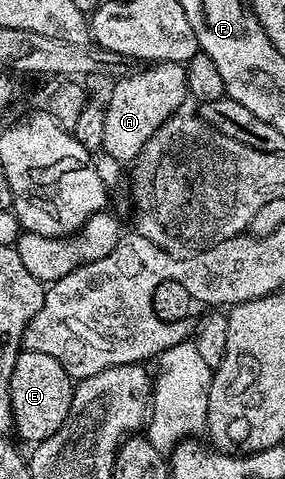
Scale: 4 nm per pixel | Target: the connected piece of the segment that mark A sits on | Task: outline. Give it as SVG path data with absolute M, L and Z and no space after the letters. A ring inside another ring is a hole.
M154 62L137 69L141 70L114 81L111 96L104 103L101 150L109 153L115 161L126 164L137 161L147 140L151 140L151 136L155 136L162 124L182 109L181 101L187 98L185 68L182 63Z

